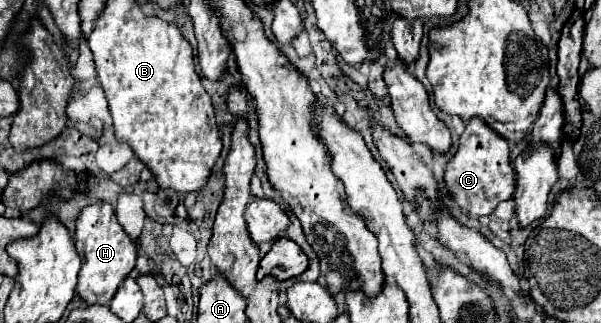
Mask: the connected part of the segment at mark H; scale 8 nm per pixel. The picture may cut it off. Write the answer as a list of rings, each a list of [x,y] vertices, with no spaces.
[[[98,201],[90,207],[84,207],[84,211],[76,221],[74,247],[78,255],[84,259],[78,275],[78,289],[76,289],[78,297],[86,305],[94,305],[94,303],[108,305],[112,301],[112,295],[116,295],[120,283],[128,277],[128,273],[136,265],[136,245],[124,233],[110,203]]]

